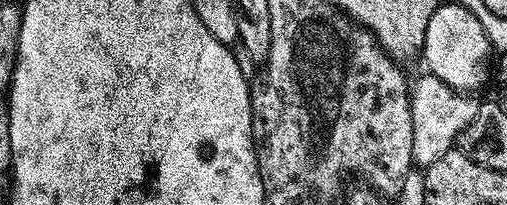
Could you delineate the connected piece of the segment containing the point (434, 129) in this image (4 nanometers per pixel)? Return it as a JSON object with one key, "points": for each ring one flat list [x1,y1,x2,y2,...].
{"points":[[423,73,419,80,414,80,410,88,411,116,413,117,413,155,412,160,420,163,420,168,427,168,430,163,437,161,445,152,456,146,463,131,473,121,476,100,470,94,454,91,433,74]]}

